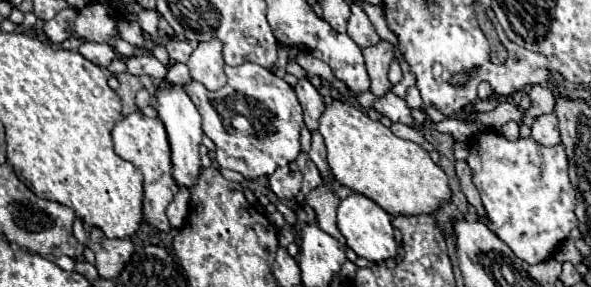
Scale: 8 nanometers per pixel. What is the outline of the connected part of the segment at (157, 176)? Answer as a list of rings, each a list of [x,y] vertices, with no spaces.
[[[137,110],[115,124],[111,138],[115,152],[143,172],[143,220],[161,232],[171,232],[165,208],[173,200],[177,184],[171,174],[171,146],[167,146],[167,132],[163,130],[163,122],[159,122],[159,118],[147,118]]]

